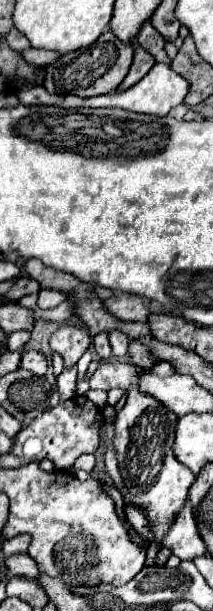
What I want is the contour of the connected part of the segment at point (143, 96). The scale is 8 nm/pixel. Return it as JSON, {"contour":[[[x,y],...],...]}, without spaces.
{"contour":[[[155,62],[155,66],[129,90],[125,92],[113,92],[113,94],[103,94],[103,96],[93,96],[93,98],[77,98],[77,96],[51,96],[49,92],[45,92],[45,88],[23,88],[23,92],[19,92],[19,102],[25,106],[33,106],[33,104],[47,104],[47,106],[61,106],[61,108],[73,108],[73,106],[91,106],[91,108],[107,108],[107,106],[117,106],[129,112],[141,112],[141,114],[155,114],[155,116],[165,116],[173,106],[181,104],[185,94],[189,92],[187,80],[183,76],[179,76],[177,72],[171,70],[171,66],[163,64],[163,62]]]}

